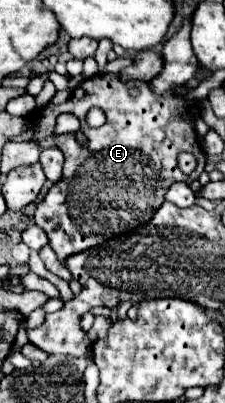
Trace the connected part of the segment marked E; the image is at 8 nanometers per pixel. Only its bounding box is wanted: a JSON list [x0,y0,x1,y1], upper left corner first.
[36,73,206,263]

